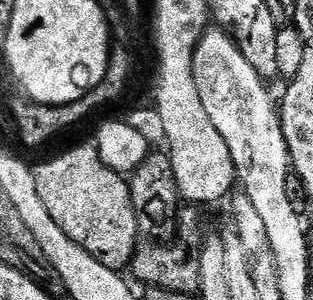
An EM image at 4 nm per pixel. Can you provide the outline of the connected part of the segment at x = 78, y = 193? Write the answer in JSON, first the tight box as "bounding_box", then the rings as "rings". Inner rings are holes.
{"bounding_box":[35,147,141,270],"rings":[[[99,147],[72,148],[35,169],[40,199],[57,224],[73,240],[110,268],[124,270],[134,260],[140,239],[141,213],[133,189],[121,173],[104,163]]]}

